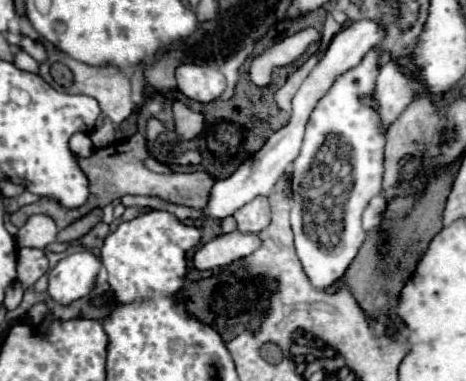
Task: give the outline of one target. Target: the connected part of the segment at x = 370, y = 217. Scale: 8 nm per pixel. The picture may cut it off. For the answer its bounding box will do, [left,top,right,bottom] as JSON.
[362,194,388,232]

